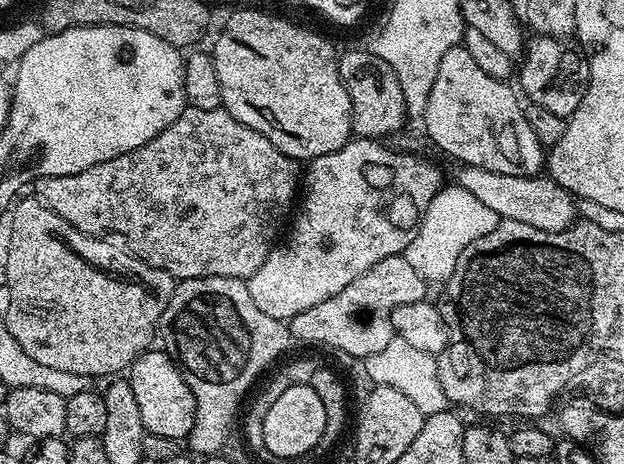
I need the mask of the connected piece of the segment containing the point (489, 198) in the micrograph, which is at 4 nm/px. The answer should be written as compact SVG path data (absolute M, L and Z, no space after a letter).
M460 165L457 170L456 177L454 177L455 184L470 191L470 195L474 195L485 207L490 207L490 211L497 213L503 220L530 223L530 227L538 227L538 231L562 231L577 220L577 198L567 193L558 182L553 181L547 175L522 177L520 175L498 174L496 171L486 171L482 167L474 167L473 165Z

